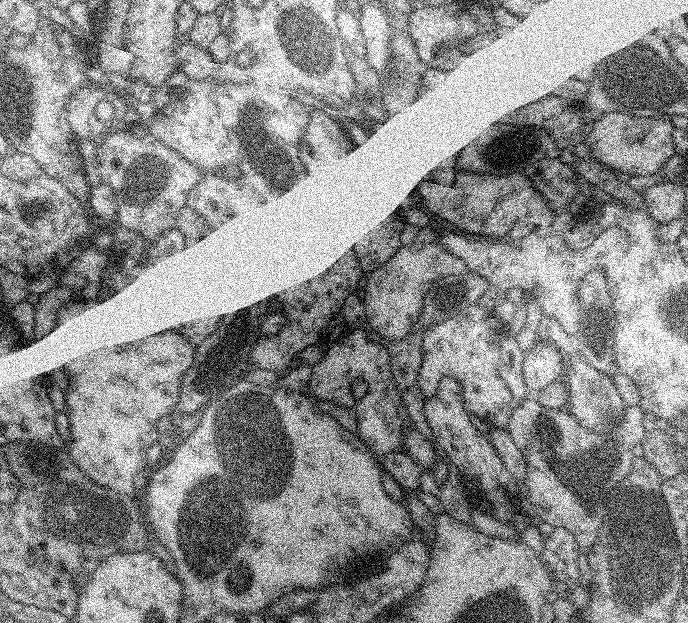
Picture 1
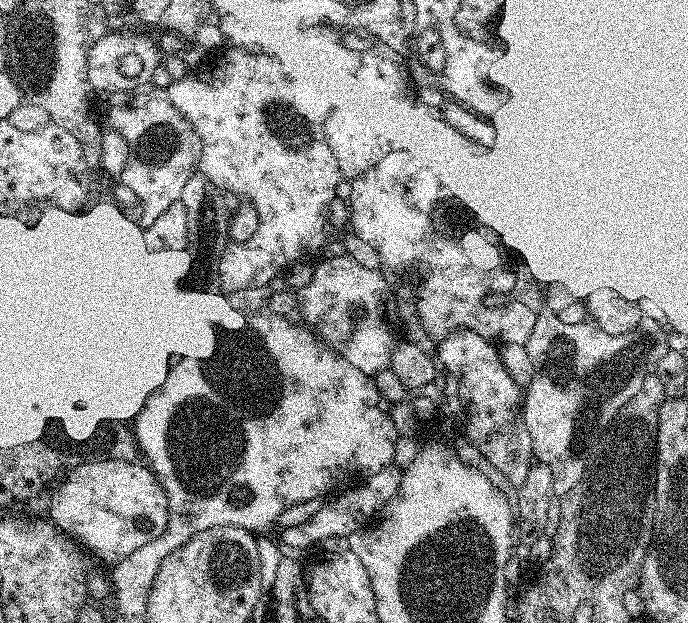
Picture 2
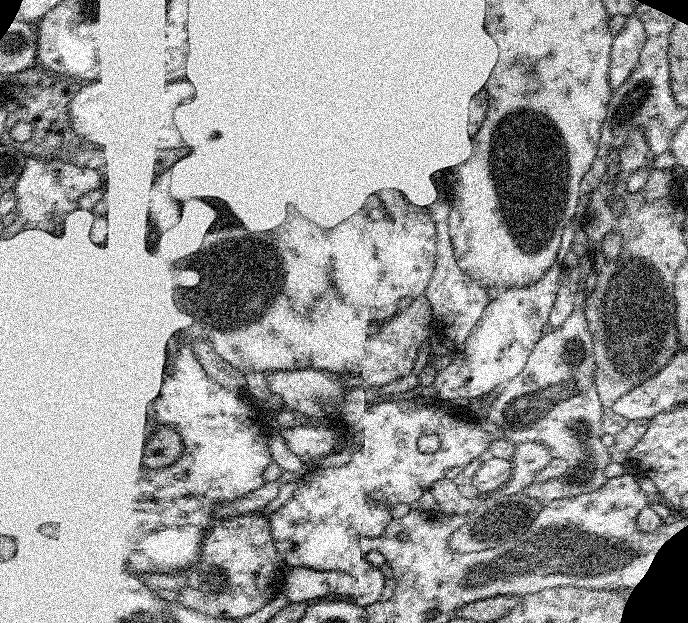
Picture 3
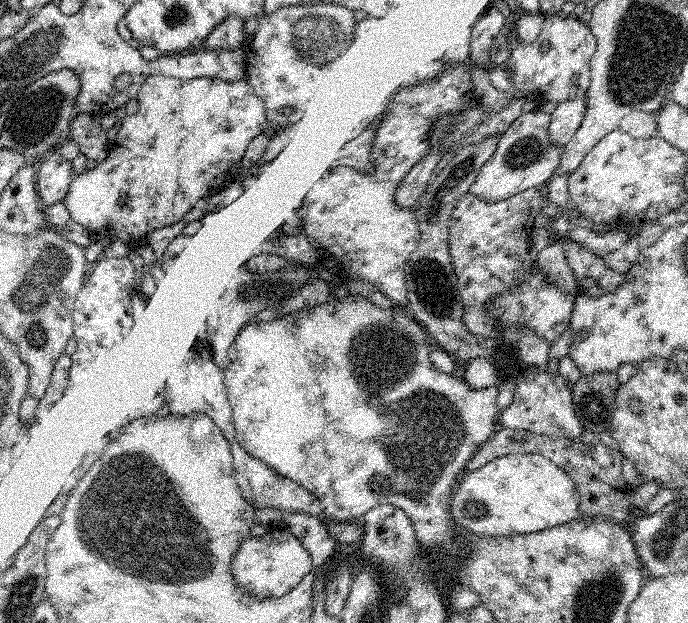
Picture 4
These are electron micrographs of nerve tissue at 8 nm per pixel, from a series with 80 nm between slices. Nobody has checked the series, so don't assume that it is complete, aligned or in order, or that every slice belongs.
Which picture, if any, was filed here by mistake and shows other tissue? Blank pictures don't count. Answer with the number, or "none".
none

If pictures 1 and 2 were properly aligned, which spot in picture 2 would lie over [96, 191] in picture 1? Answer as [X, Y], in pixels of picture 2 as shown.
[108, 149]

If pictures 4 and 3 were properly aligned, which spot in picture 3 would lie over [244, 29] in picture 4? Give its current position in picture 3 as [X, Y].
[275, 610]

